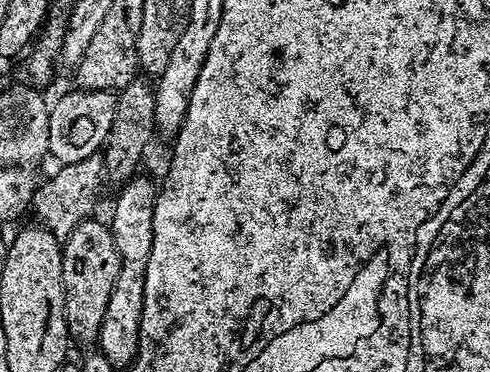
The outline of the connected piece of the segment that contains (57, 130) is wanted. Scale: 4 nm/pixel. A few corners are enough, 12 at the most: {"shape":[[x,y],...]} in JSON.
{"shape":[[72,89],[49,107],[50,158],[106,144],[116,92]]}

